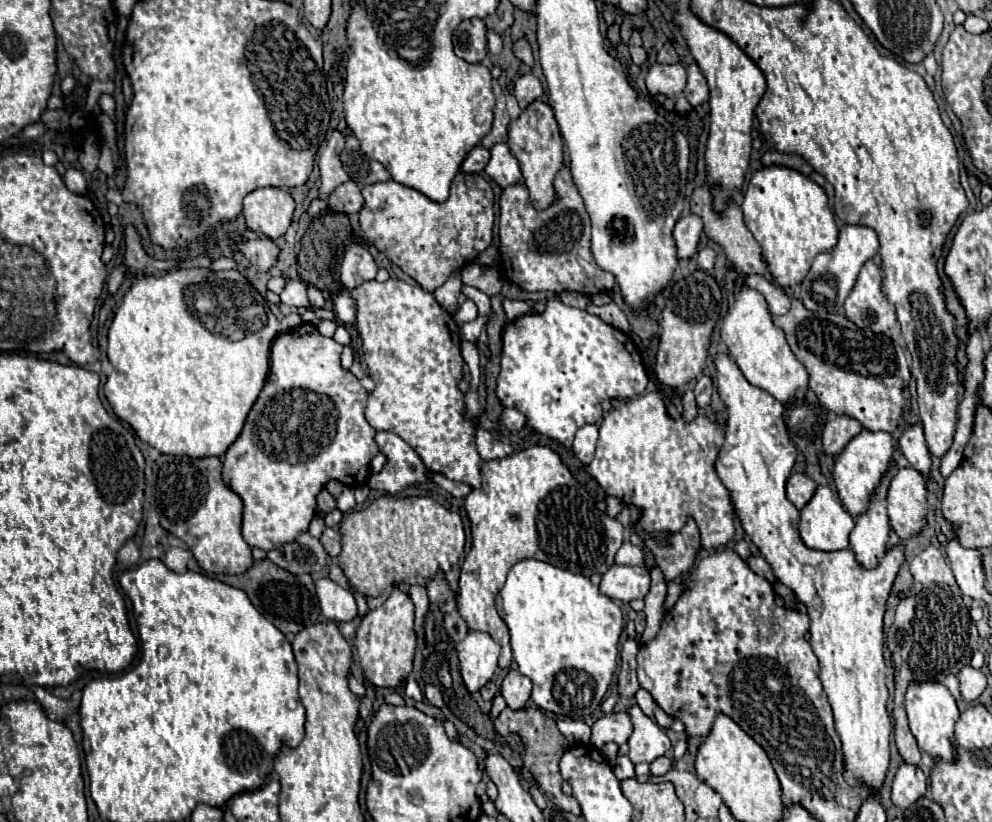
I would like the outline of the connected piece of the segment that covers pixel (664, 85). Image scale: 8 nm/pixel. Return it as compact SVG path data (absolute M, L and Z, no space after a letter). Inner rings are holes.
M653 64L649 68L645 84L647 84L647 90L651 92L651 96L665 94L669 98L675 98L677 100L677 104L675 104L677 112L689 112L691 110L691 104L683 96L685 68L681 64L671 64L671 66ZM671 78L673 78L673 82L671 82Z

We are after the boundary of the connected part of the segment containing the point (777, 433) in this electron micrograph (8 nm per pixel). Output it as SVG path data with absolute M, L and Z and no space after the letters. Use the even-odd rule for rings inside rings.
M717 354L715 360L715 384L719 398L727 406L727 426L725 426L725 442L719 450L715 470L719 480L725 484L725 488L731 494L731 502L735 508L735 514L741 520L741 526L745 534L751 538L751 542L761 550L763 558L769 562L773 574L789 586L797 600L805 604L807 614L811 618L811 646L815 656L821 664L821 682L827 692L829 704L833 708L835 716L835 730L841 736L843 742L843 758L845 758L845 778L851 786L865 784L871 786L877 794L883 786L883 778L889 768L889 734L891 734L891 720L887 716L887 688L885 688L885 674L887 666L883 660L883 614L885 614L885 602L889 598L893 580L899 572L899 568L905 562L905 548L901 544L895 544L885 552L885 556L879 560L875 568L865 568L857 562L851 550L839 550L839 552L819 552L807 548L797 532L797 514L799 510L787 500L785 484L791 476L791 468L795 464L797 450L793 442L789 440L785 422L783 422L783 404L773 398L769 392L751 386L741 370L737 368L735 360L727 354Z

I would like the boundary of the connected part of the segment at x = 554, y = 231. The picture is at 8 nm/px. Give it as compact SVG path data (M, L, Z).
M567 164L555 176L555 194L557 202L537 212L525 184L513 184L503 190L499 198L499 252L505 278L527 292L575 290L585 296L609 292L615 276L601 270L591 256L591 220Z

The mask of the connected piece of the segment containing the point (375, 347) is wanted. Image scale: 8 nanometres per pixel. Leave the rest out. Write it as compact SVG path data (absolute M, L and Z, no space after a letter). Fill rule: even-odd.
M371 280L371 282L365 282L361 286L357 286L351 296L355 298L355 304L357 304L357 330L359 330L359 336L363 340L363 354L365 354L365 362L367 362L367 368L369 368L369 376L375 380L375 390L369 394L369 400L367 400L367 408L365 408L365 418L367 422L375 428L375 430L387 430L387 432L393 432L397 434L399 438L403 438L415 452L417 456L423 460L423 464L427 466L427 470L431 472L439 472L443 474L445 478L453 480L453 482L465 482L469 484L471 488L479 488L481 486L481 466L483 466L483 460L479 458L477 454L477 446L475 446L475 438L473 438L473 426L471 422L463 416L463 392L459 392L457 388L457 382L461 380L463 376L463 358L461 358L461 352L459 352L459 346L461 346L461 338L459 338L459 328L457 328L457 322L453 320L453 316L443 310L435 296L431 292L425 292L421 286L411 286L407 282L401 282L401 280L387 280L387 282L377 282L377 280Z

